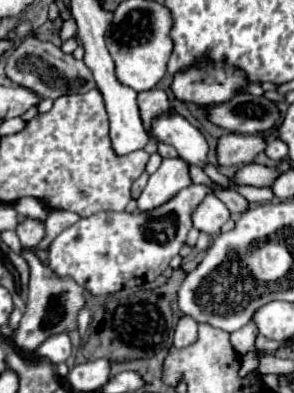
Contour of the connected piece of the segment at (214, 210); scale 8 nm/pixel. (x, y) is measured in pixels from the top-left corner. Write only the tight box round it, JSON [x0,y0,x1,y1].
[193,195,229,235]

